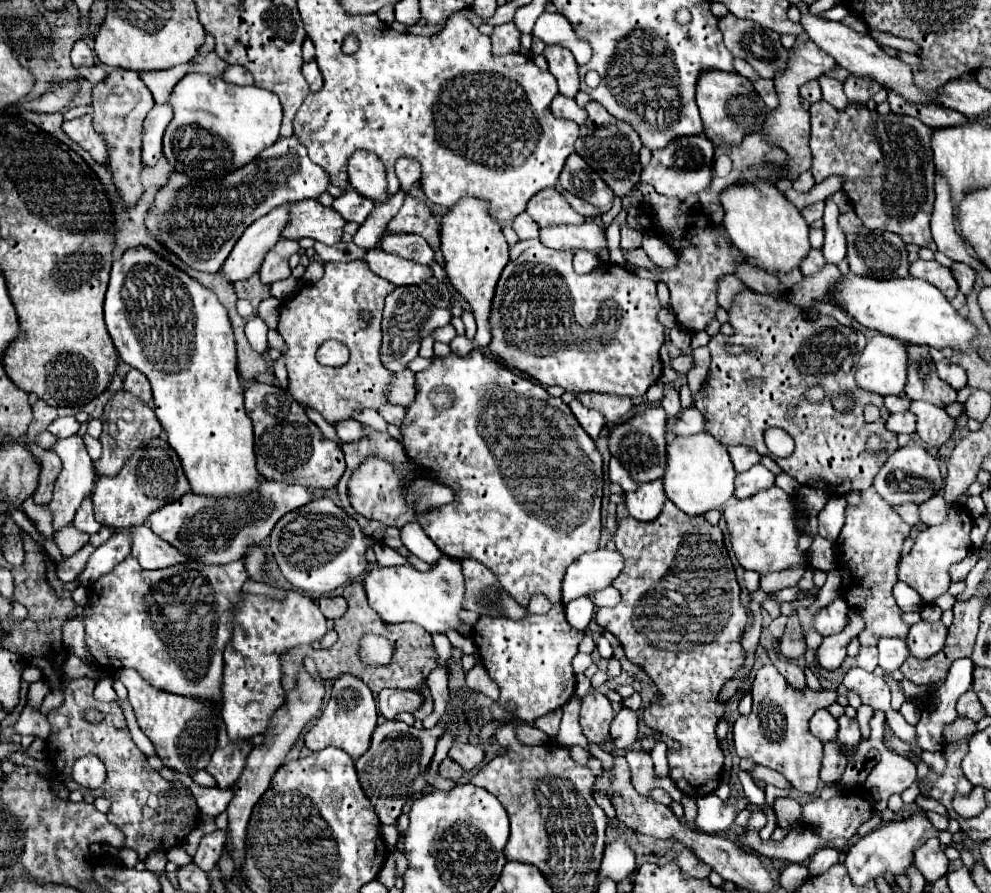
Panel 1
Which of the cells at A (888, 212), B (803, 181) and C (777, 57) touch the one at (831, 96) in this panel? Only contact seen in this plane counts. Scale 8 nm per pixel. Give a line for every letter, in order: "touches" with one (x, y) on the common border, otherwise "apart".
A: touches (834, 106)
B: apart
C: apart

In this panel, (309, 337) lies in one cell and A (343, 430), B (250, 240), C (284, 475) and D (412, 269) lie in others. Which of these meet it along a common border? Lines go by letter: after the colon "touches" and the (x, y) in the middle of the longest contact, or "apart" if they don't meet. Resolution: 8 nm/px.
A: touches (342, 420)
B: apart
C: touches (292, 396)
D: touches (378, 275)

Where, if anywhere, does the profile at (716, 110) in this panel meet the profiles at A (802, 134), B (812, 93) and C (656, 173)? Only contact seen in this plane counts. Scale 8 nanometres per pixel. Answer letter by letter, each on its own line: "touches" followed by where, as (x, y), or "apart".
A: touches (764, 120)
B: apart
C: touches (709, 139)

